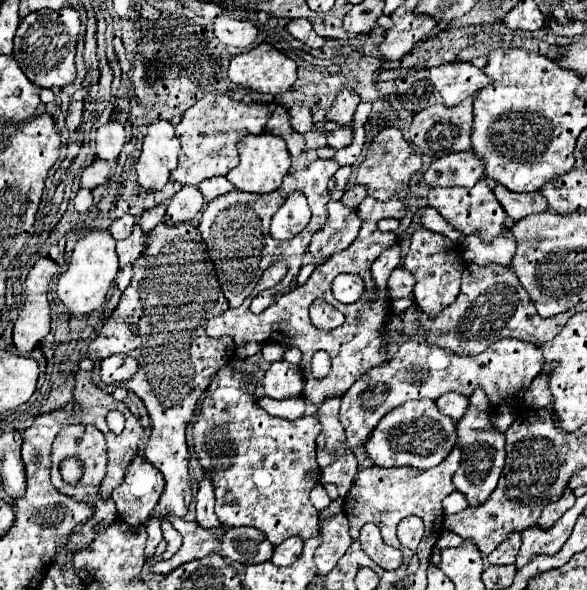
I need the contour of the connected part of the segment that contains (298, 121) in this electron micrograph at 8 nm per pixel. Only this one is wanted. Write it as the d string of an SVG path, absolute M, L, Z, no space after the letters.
M291 107L291 109L287 109L287 111L289 111L289 115L291 115L291 127L293 127L297 133L305 135L305 133L313 127L311 111L309 111L307 107Z

